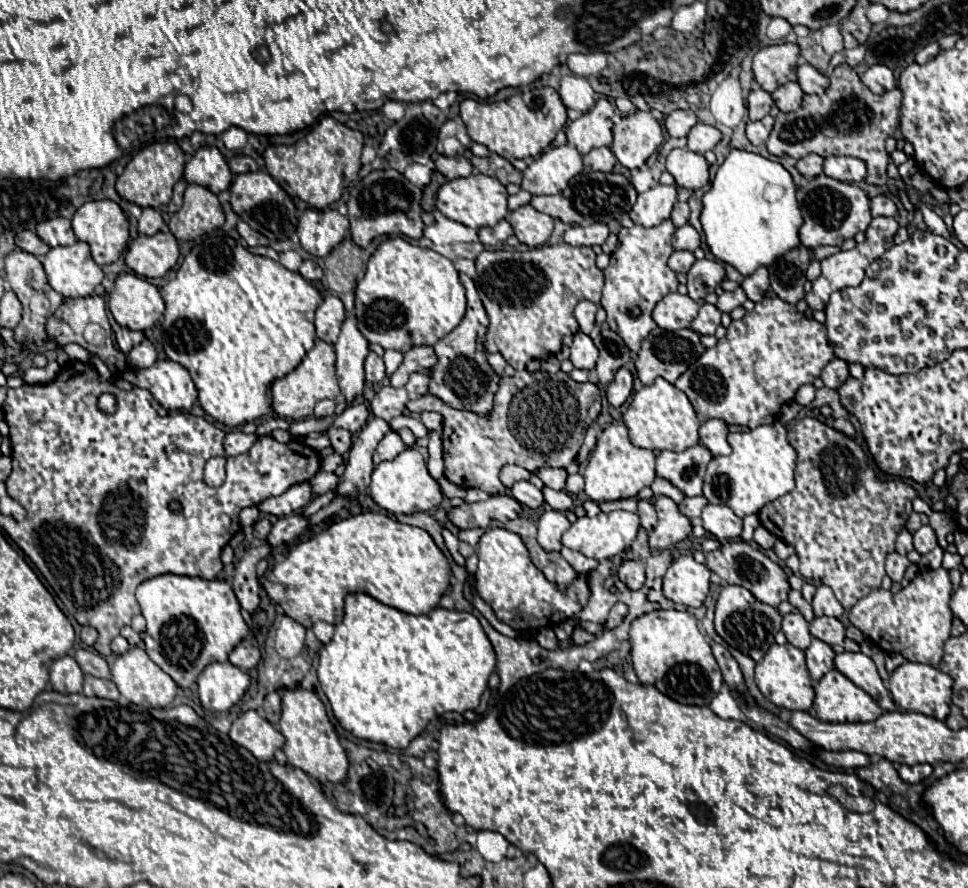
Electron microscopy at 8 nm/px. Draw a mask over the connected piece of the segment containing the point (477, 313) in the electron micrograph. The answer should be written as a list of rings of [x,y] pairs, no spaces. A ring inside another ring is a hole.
[[[460,274],[460,280],[466,288],[468,310],[466,310],[464,320],[434,346],[438,364],[434,364],[434,368],[430,370],[428,394],[438,396],[444,404],[450,404],[450,408],[478,412],[480,416],[490,416],[494,396],[498,392],[498,384],[500,384],[502,376],[494,372],[494,368],[488,364],[488,358],[486,358],[484,336],[486,336],[486,328],[488,328],[488,316],[480,302],[476,286],[466,274]]]

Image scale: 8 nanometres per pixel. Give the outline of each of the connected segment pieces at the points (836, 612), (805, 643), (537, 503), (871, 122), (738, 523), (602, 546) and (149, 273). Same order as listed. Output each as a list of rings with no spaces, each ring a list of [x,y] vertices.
[[[818,586],[816,590],[816,596],[812,600],[812,608],[814,608],[814,616],[834,616],[834,618],[840,618],[844,608],[842,604],[836,600],[834,592],[828,588],[828,586]]]
[[[786,614],[782,620],[782,632],[786,634],[788,642],[800,650],[806,650],[810,646],[810,624],[800,614]]]
[[[516,482],[512,486],[512,496],[522,504],[522,506],[528,506],[532,510],[538,510],[542,504],[544,504],[544,496],[542,492],[532,486],[530,482]]]
[[[848,64],[836,66],[830,74],[830,88],[822,96],[804,96],[802,106],[796,112],[778,114],[772,134],[766,142],[768,152],[778,158],[794,158],[800,160],[808,154],[818,154],[822,158],[830,156],[852,156],[860,158],[868,172],[866,184],[884,186],[886,166],[890,162],[888,152],[884,150],[884,142],[888,136],[894,136],[900,124],[900,104],[902,90],[896,86],[894,90],[878,96],[870,92],[854,68]]]
[[[708,504],[702,510],[704,528],[718,540],[736,540],[742,532],[742,518],[738,518],[726,504]]]
[[[614,510],[614,512],[600,512],[598,516],[594,518],[578,518],[562,536],[562,544],[566,548],[572,548],[572,550],[578,550],[582,552],[584,556],[588,558],[596,558],[596,560],[602,560],[602,558],[612,558],[612,556],[618,556],[622,554],[634,540],[636,540],[636,534],[640,530],[640,520],[636,514],[632,512],[624,512],[624,510]]]
[[[158,232],[154,236],[138,236],[128,244],[124,254],[126,266],[144,278],[166,276],[178,260],[178,242],[170,232]]]

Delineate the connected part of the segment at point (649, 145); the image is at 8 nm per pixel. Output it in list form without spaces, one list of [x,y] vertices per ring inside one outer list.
[[[636,110],[614,124],[612,152],[626,168],[640,168],[664,142],[662,124],[650,114]]]

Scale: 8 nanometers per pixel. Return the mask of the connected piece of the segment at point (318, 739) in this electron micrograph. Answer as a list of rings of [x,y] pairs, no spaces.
[[[292,688],[282,692],[282,718],[280,718],[280,732],[286,738],[282,752],[288,758],[288,764],[294,768],[304,770],[310,778],[318,784],[324,782],[346,782],[348,772],[348,756],[340,746],[338,734],[330,724],[324,704],[316,696],[316,692],[304,688]]]

